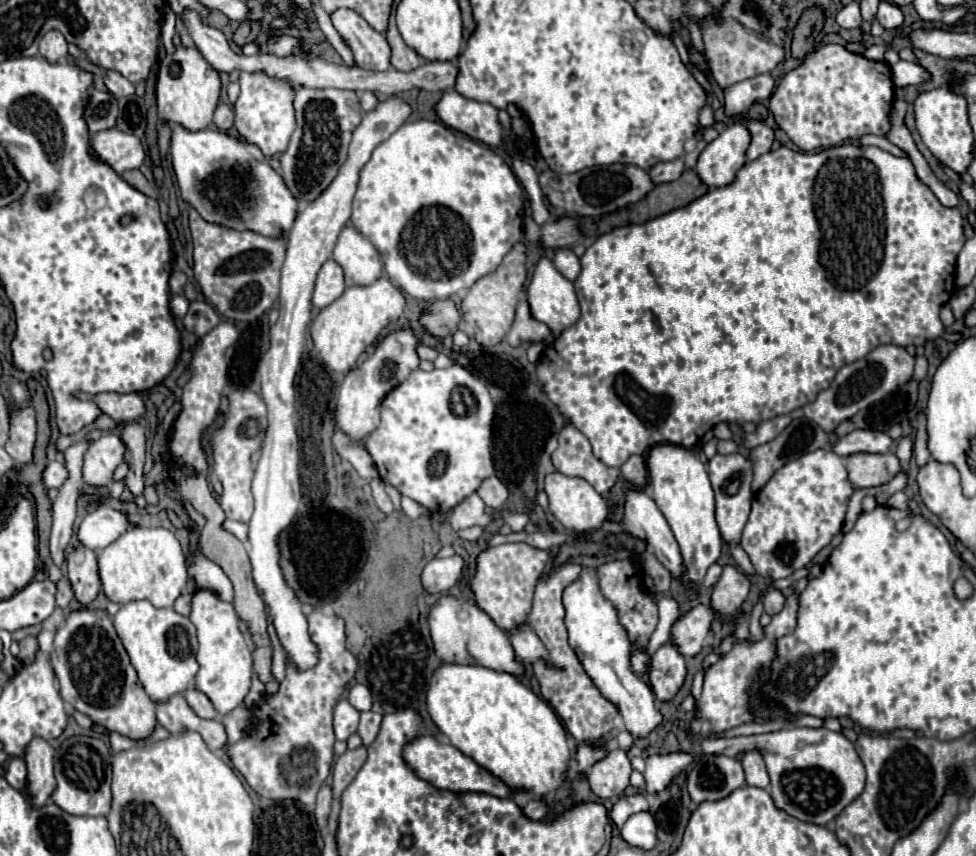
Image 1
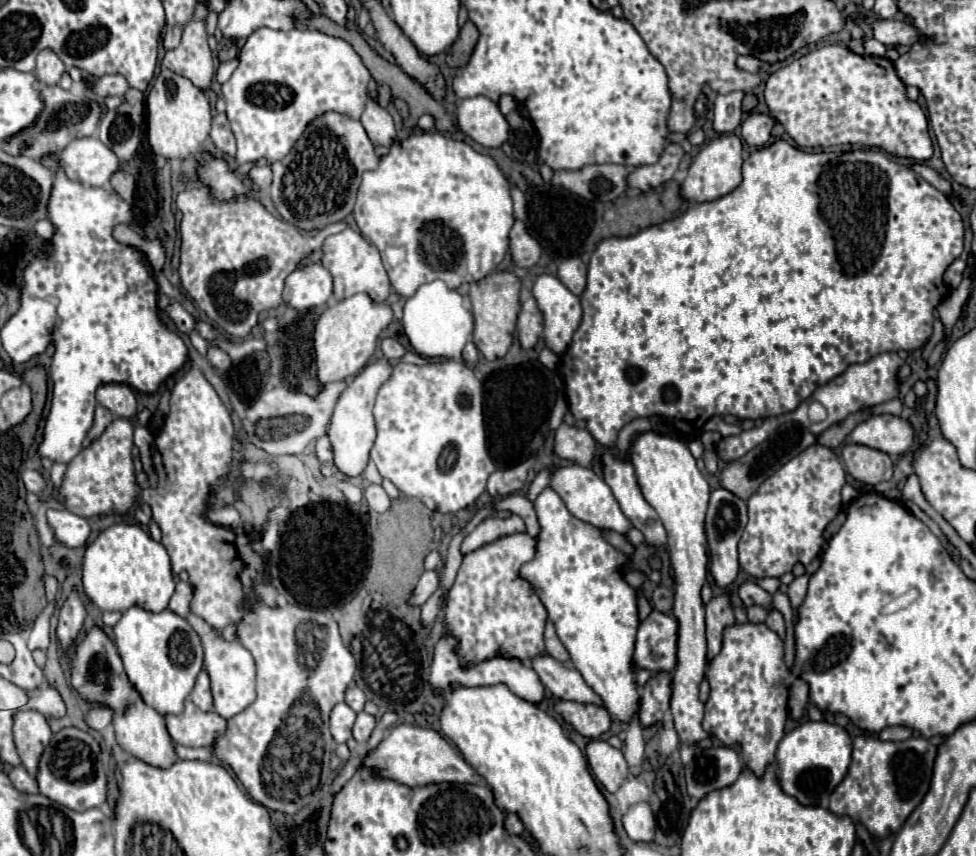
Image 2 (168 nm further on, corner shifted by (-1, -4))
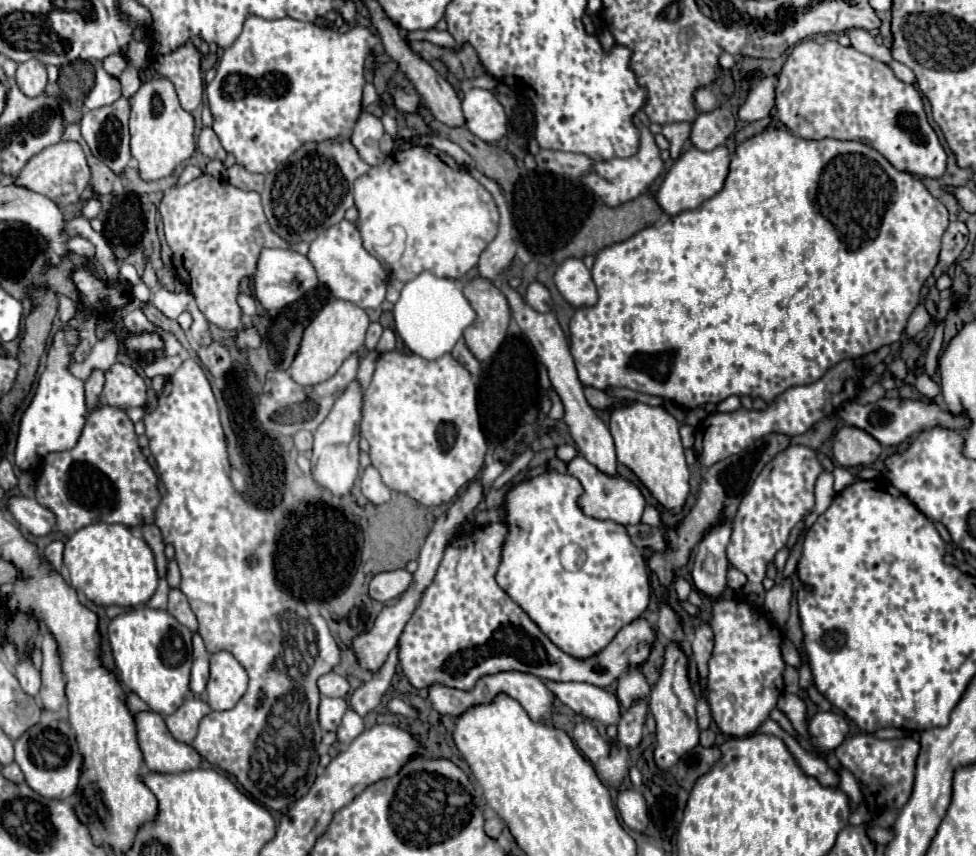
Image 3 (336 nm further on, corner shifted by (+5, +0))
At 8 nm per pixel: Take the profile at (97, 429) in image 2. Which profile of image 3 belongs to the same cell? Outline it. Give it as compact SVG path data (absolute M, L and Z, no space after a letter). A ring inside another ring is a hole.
M94 371L90 375L90 379L86 381L86 405L88 405L88 413L92 413L94 409L100 407L100 391L104 389L104 373Z

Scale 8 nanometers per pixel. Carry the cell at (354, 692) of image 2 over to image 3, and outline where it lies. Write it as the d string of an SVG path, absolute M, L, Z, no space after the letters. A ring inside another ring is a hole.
M332 671L332 673L322 675L318 679L318 689L326 697L346 697L348 691L350 691L350 685L348 685L346 677L342 677L342 675Z

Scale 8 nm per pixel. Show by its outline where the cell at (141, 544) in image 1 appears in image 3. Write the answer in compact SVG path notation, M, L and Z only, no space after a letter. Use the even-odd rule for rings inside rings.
M92 523L82 527L66 541L64 565L70 571L72 587L100 607L140 607L146 605L158 589L158 571L152 549L126 525Z

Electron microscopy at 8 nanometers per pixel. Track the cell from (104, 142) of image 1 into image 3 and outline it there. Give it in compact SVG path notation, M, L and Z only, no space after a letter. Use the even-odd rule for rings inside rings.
M60 141L60 143L52 145L52 147L46 147L38 155L34 155L26 163L26 167L20 171L16 183L50 197L58 205L78 203L84 189L90 185L90 177L92 177L86 159L88 159L88 155L86 155L86 151L82 149L80 143L76 143L76 141Z

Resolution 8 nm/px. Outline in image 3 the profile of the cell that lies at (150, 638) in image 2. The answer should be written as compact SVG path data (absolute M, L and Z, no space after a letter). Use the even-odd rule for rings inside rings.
M138 607L116 615L108 625L108 639L114 653L120 681L136 693L154 713L170 715L188 693L192 667L192 633L168 611Z

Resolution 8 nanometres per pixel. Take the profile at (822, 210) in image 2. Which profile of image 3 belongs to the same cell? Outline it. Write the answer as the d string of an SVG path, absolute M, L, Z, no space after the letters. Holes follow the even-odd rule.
M768 129L740 143L730 161L730 175L724 189L698 209L672 215L660 227L646 227L624 243L612 243L594 255L592 281L598 291L596 305L578 307L570 319L570 351L576 363L578 379L584 387L608 391L610 387L628 387L638 393L678 401L686 409L706 403L720 403L732 395L760 397L772 403L780 391L794 385L808 385L820 379L830 367L844 359L856 359L878 351L882 345L896 343L918 305L920 289L938 265L940 239L948 227L946 207L926 189L922 179L908 171L894 169L878 151L858 141L806 141L786 129Z

